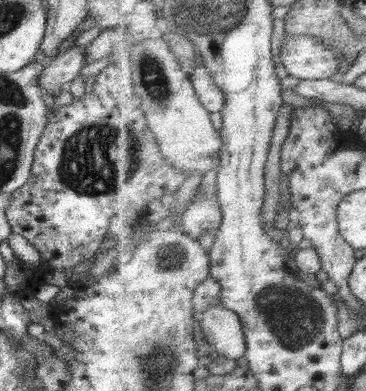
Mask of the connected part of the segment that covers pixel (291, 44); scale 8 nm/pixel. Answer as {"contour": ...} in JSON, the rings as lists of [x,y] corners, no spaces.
{"contour":[[[310,35],[285,37],[280,59],[287,72],[300,80],[329,79],[340,69],[336,53]]]}

